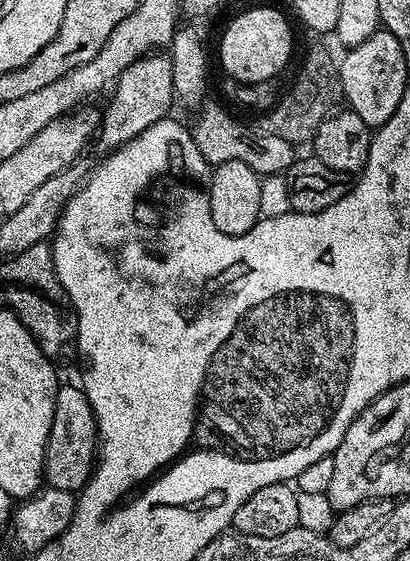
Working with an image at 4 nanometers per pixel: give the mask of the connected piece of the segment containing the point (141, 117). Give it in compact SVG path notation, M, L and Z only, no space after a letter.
M169 55L153 56L140 57L117 76L115 88L112 90L113 98L110 99L109 106L104 106L99 132L95 137L95 145L97 141L98 147L105 149L104 151L112 151L128 143L132 137L137 137L151 123L170 112L169 104L174 104L175 101L173 59Z

